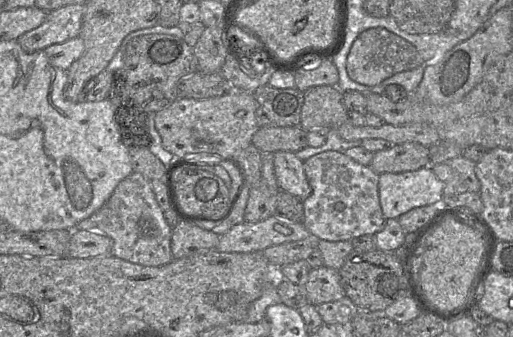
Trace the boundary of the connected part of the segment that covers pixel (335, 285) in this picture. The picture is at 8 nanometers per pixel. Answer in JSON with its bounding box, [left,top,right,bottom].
[303,266,345,306]

